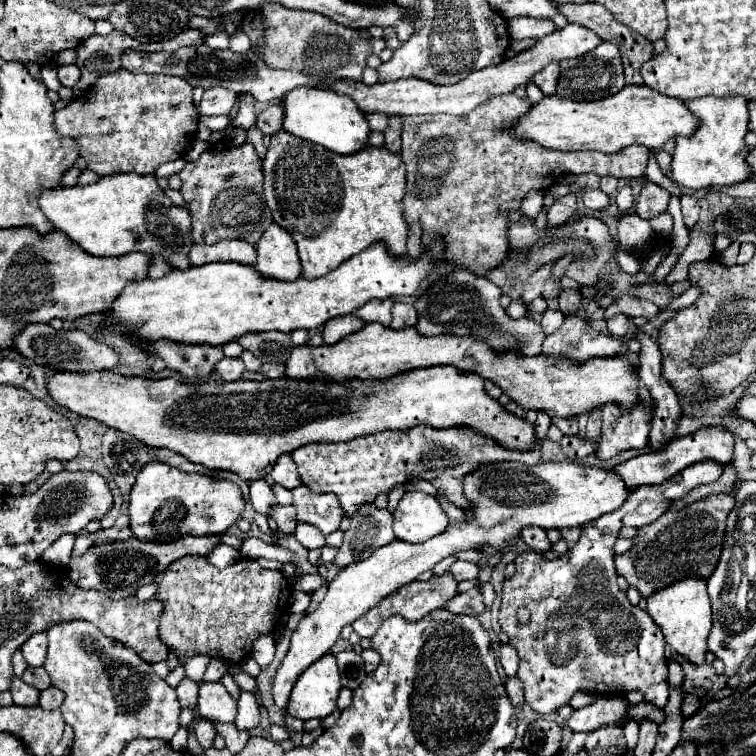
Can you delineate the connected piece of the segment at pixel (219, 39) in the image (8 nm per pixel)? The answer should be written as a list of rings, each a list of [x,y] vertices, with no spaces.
[[[224,30],[206,36],[206,44],[208,44],[210,48],[228,48],[228,40],[230,40],[230,36],[228,36]]]

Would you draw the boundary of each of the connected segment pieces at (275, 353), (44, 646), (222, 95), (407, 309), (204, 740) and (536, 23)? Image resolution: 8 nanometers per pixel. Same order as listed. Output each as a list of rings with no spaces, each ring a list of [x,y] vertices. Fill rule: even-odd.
[[[256,332],[244,334],[238,344],[244,350],[250,350],[260,362],[280,362],[286,364],[290,358],[290,350],[294,348],[290,334],[284,332]]]
[[[38,632],[32,638],[28,638],[22,646],[22,654],[26,658],[26,662],[30,666],[44,666],[44,658],[46,658],[46,650],[48,650],[48,638],[46,632]]]
[[[222,86],[210,88],[204,92],[202,102],[200,102],[200,112],[206,116],[218,116],[218,114],[230,114],[238,94],[232,90],[226,90]]]
[[[396,302],[392,306],[392,324],[390,324],[390,328],[394,328],[394,330],[410,328],[410,326],[416,326],[416,322],[418,322],[418,314],[416,314],[412,304]]]
[[[200,720],[196,724],[196,738],[200,742],[200,746],[204,750],[212,748],[212,742],[214,742],[214,736],[216,736],[216,730],[214,730],[214,724],[208,722],[208,720]]]
[[[510,18],[506,20],[508,32],[512,36],[512,26],[514,26],[514,38],[524,40],[524,38],[542,38],[554,32],[554,24],[550,20],[538,20],[538,18]]]

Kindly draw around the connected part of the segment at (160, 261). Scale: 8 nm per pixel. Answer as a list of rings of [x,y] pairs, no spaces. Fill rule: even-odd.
[[[154,258],[154,262],[150,262],[150,268],[148,268],[148,278],[156,280],[156,278],[160,278],[160,276],[168,274],[170,270],[172,270],[172,268],[170,268],[170,266],[166,266],[164,258]]]

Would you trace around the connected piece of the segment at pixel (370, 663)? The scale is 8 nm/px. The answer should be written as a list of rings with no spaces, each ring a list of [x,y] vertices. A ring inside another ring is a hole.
[[[364,650],[362,652],[362,658],[364,658],[364,664],[366,664],[366,672],[372,672],[372,670],[376,670],[378,668],[378,664],[380,664],[380,654],[376,652],[376,650]]]

